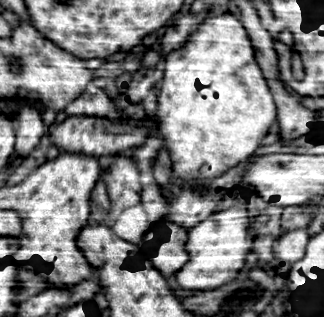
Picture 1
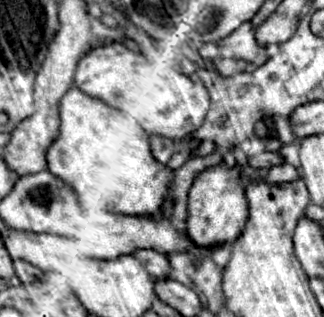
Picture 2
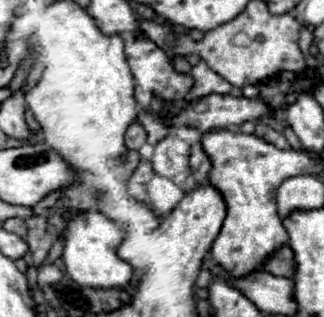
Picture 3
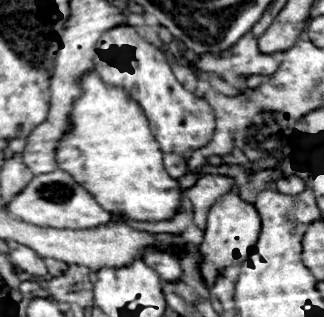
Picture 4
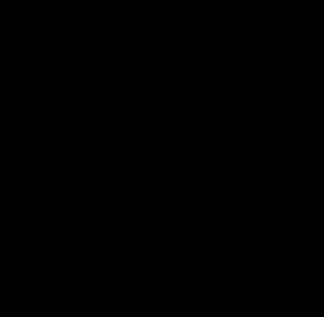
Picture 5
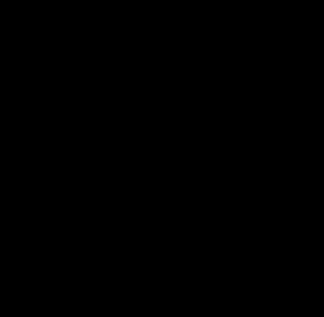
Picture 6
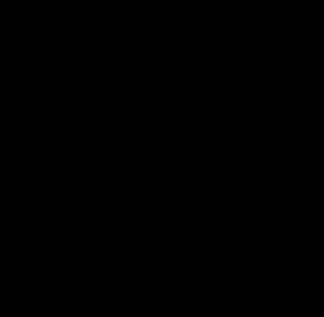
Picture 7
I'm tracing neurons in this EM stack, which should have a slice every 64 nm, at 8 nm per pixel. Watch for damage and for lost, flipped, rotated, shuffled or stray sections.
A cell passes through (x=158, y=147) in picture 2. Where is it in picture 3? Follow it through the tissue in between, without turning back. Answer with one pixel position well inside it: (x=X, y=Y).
(x=137, y=134)

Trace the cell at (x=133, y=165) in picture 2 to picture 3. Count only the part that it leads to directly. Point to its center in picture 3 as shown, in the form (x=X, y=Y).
(x=80, y=90)

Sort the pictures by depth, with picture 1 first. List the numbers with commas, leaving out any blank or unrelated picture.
1, 3, 4, 2

